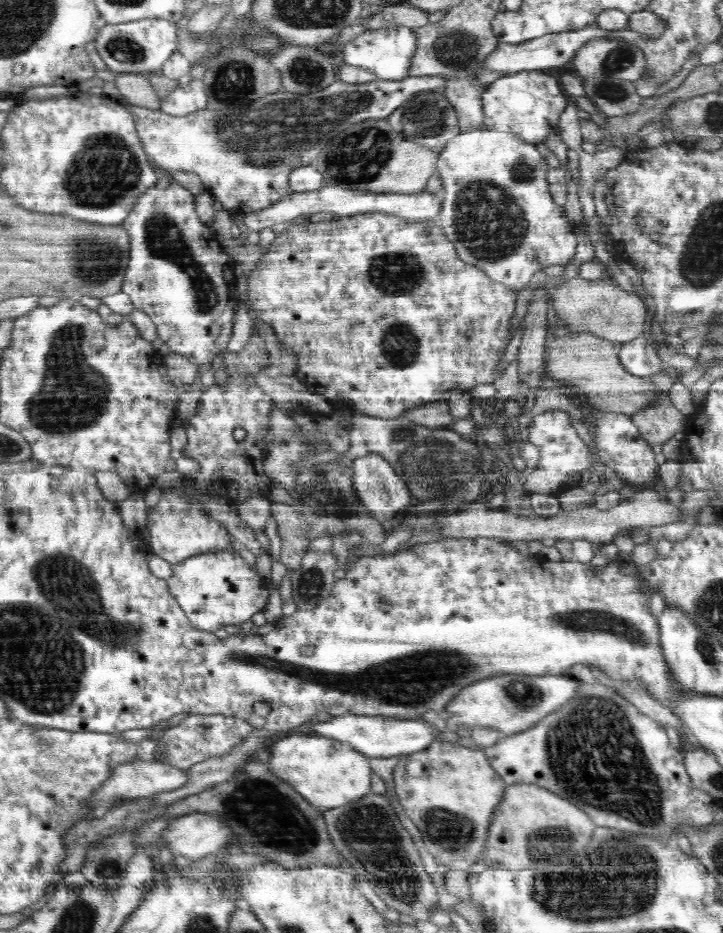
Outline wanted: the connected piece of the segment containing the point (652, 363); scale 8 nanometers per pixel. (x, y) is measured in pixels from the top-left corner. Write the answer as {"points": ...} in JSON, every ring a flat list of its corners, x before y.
{"points":[[643,335,630,342,619,344,618,356,624,370,634,376,650,377,658,371,665,370,655,345]]}

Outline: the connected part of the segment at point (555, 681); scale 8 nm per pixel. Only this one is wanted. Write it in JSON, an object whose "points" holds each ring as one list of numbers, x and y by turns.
{"points":[[506,674,500,678,488,678,480,680,468,688,464,688,456,698,452,698,452,704,448,704,445,710,452,718,449,730,460,730,459,735,464,735,464,730,472,726,492,728,505,737,510,734,524,732,550,712,560,710,566,702,570,702,576,696,578,681,570,676,556,674,544,674,544,676,530,676,524,674]]}

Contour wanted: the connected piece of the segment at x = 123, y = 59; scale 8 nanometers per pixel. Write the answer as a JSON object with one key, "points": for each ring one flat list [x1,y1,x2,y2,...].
{"points":[[142,18,120,24,104,25,95,36,94,48,108,70,120,73,152,73,161,70,178,49,178,28,161,18]]}

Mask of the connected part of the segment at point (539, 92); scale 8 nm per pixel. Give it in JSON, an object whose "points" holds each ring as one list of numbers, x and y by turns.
{"points":[[524,71,502,76,486,87,481,101,486,129,511,132,528,144,542,143,551,134,558,135,560,118,568,106,565,92,548,71]]}

